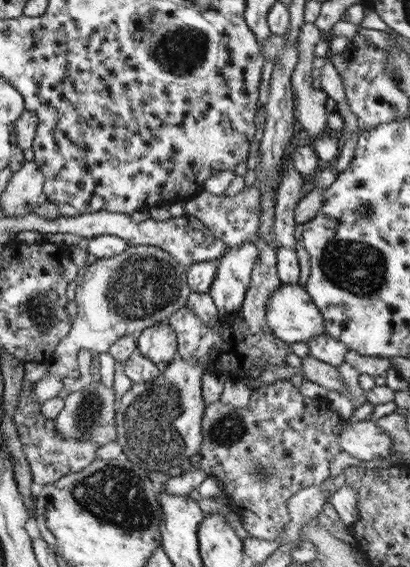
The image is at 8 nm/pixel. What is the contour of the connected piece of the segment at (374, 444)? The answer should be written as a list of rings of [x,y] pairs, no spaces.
[[[350,420],[339,433],[338,445],[342,451],[359,459],[372,461],[386,459],[390,453],[389,435],[374,420]]]

